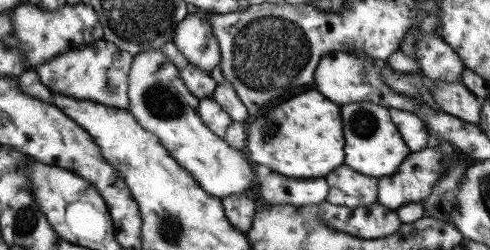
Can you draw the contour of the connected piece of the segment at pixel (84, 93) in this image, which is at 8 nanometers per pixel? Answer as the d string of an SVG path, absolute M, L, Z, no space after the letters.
M102 38L38 64L34 71L50 92L59 92L76 100L88 100L104 106L126 109L127 72L130 70L132 58L133 56L118 50L114 44Z

